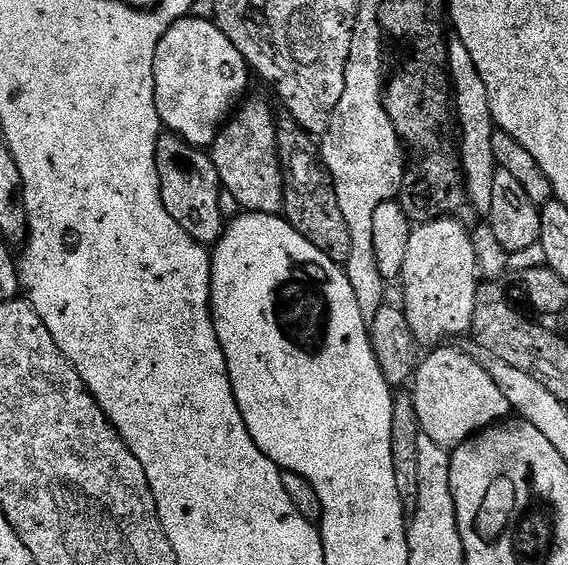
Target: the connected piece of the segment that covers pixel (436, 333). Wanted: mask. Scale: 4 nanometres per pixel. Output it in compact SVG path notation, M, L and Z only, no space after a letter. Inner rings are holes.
M442 217L416 224L409 235L401 278L401 308L420 346L442 346L448 340L446 337L459 337L462 333L467 335L472 332L481 280L479 257L467 233L470 233L468 226L451 217Z

